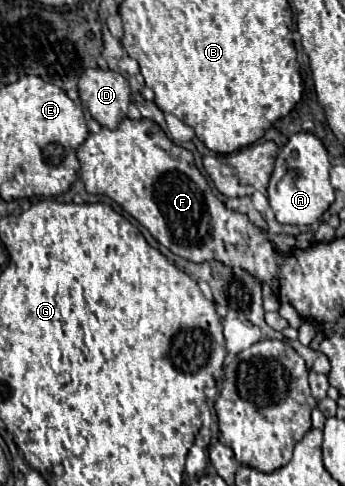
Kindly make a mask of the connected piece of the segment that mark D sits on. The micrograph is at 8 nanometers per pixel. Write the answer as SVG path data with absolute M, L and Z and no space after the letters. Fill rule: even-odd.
M87 69L79 79L79 97L83 107L89 109L99 125L117 129L117 125L127 117L131 89L121 73Z

